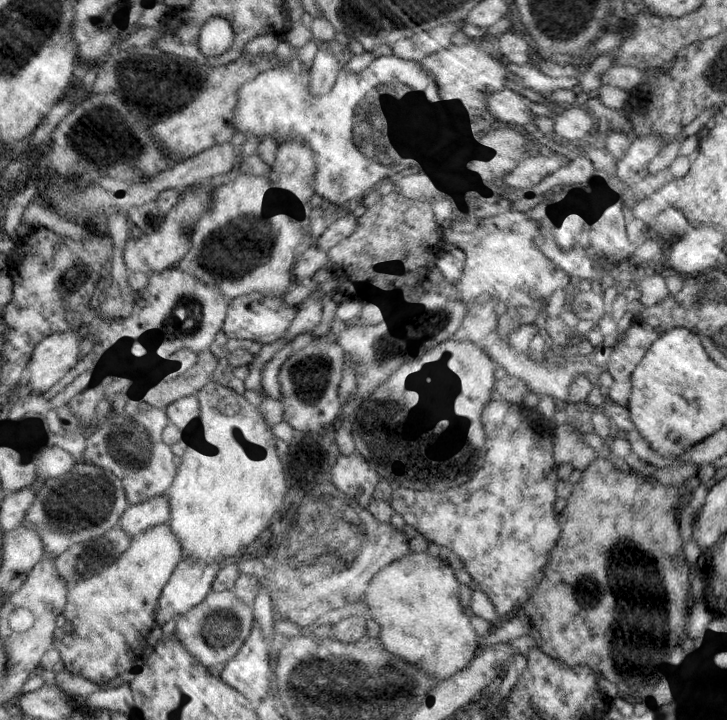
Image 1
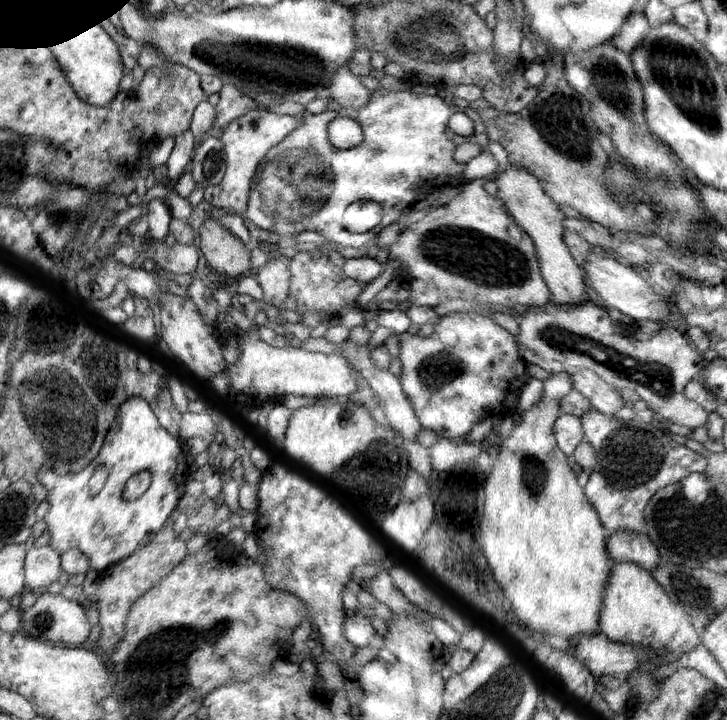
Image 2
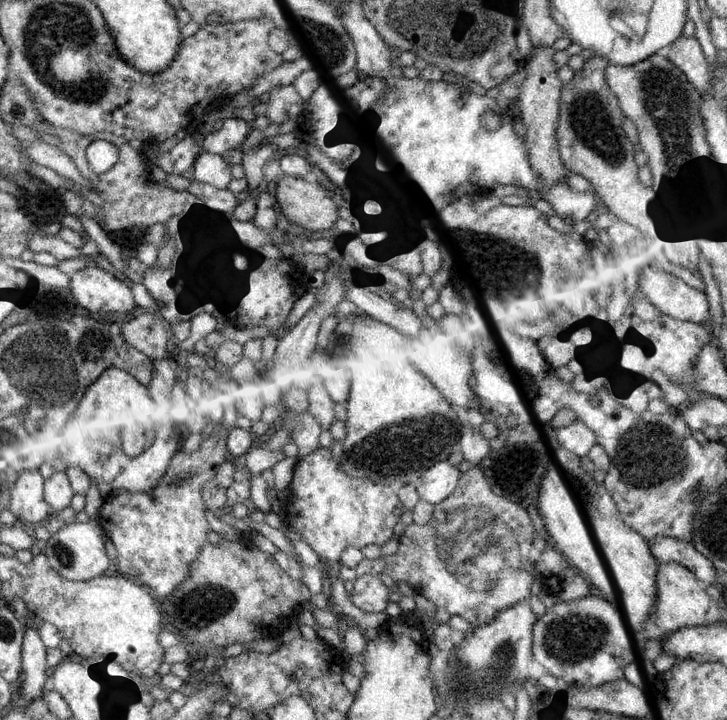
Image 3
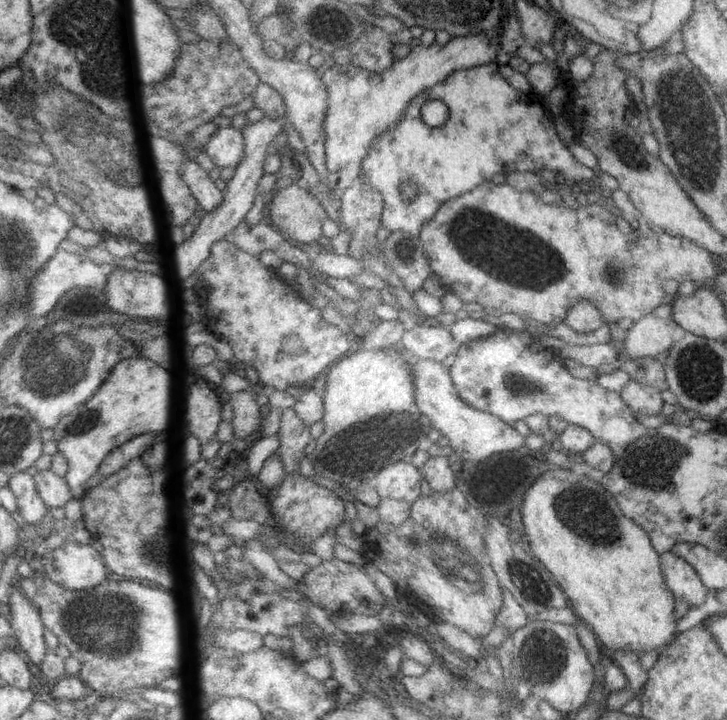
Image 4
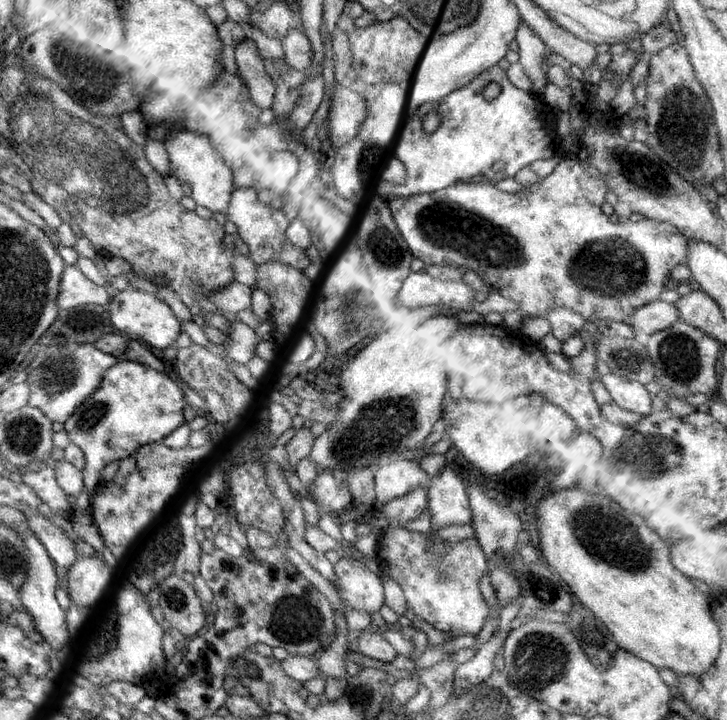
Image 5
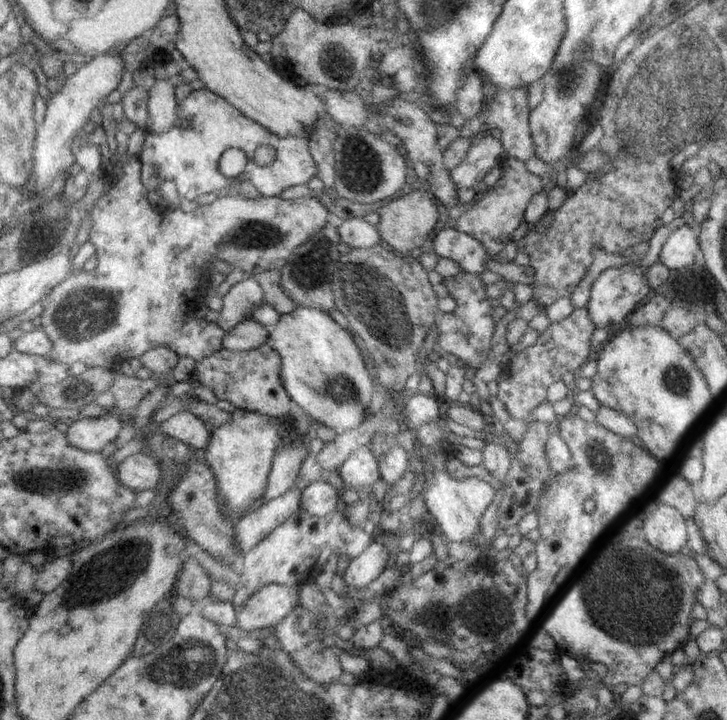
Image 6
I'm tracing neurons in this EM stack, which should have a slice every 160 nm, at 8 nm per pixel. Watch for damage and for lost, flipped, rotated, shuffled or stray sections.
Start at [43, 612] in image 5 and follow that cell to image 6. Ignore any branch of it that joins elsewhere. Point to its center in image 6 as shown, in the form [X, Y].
[724, 444]

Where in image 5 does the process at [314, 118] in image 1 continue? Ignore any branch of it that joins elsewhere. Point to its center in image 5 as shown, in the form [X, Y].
[515, 127]

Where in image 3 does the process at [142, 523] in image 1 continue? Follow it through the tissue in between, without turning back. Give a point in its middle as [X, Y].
[666, 550]

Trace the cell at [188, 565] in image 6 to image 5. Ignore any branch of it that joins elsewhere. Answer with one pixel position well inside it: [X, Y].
[479, 669]

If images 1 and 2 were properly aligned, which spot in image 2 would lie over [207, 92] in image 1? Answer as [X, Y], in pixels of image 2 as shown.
[505, 128]

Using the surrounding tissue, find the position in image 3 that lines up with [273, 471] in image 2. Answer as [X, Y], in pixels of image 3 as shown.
[281, 462]

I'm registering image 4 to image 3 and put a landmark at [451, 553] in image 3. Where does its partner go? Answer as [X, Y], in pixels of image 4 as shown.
[429, 561]

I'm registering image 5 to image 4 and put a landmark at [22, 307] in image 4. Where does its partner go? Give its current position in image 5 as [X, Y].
[28, 318]

